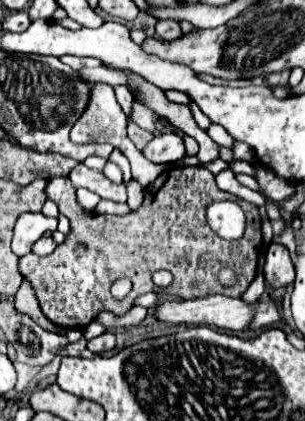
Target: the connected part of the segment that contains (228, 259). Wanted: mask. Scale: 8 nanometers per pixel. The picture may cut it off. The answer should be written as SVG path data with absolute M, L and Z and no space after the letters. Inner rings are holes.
M205 167L167 171L161 179L157 179L157 183L149 185L145 193L145 203L135 213L123 217L95 215L93 219L79 207L75 187L67 177L47 181L47 197L51 201L57 199L59 213L71 221L71 233L51 255L38 256L31 252L19 257L19 271L23 279L31 283L39 307L51 323L65 329L85 329L101 311L109 311L117 317L125 315L131 309L133 299L149 291L169 293L179 299L215 295L211 291L219 291L229 297L241 297L245 293L249 283L255 279L257 255L263 243L257 207L231 193L219 191L215 175ZM215 199L235 201L245 211L247 227L239 241L223 241L207 225L205 209ZM229 263L233 263L237 283L225 289L219 287L217 273ZM159 269L173 273L171 287L161 289L151 281L151 275ZM121 277L129 277L133 289L127 297L117 301L111 295L111 285ZM193 283L197 283L197 287Z

